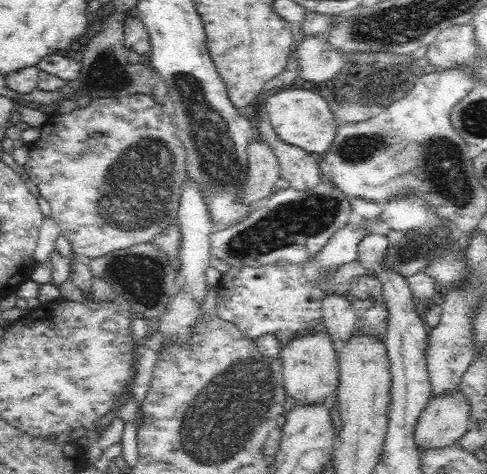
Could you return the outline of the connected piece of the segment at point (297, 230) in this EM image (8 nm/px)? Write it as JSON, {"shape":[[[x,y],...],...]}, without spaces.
{"shape":[[[322,180],[311,191],[297,191],[292,187],[283,190],[275,189],[262,202],[252,204],[251,211],[242,221],[224,230],[215,230],[209,237],[210,252],[232,267],[264,266],[276,262],[304,264],[307,258],[318,254],[340,228],[348,225],[351,213],[350,199],[352,196],[344,194],[336,184],[328,180]]]}

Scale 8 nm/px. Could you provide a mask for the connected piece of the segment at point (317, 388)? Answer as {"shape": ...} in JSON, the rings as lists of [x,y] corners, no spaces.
{"shape":[[[318,331],[299,336],[283,344],[279,354],[282,361],[284,391],[287,397],[295,400],[294,404],[320,404],[336,393],[339,383],[339,364],[334,342],[325,331]]]}

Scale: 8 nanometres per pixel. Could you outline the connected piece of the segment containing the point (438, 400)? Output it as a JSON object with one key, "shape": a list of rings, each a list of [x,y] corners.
{"shape":[[[458,387],[453,391],[432,397],[421,412],[414,430],[414,441],[418,450],[422,452],[424,449],[441,449],[454,445],[470,429],[468,414],[470,414],[470,403]]]}

